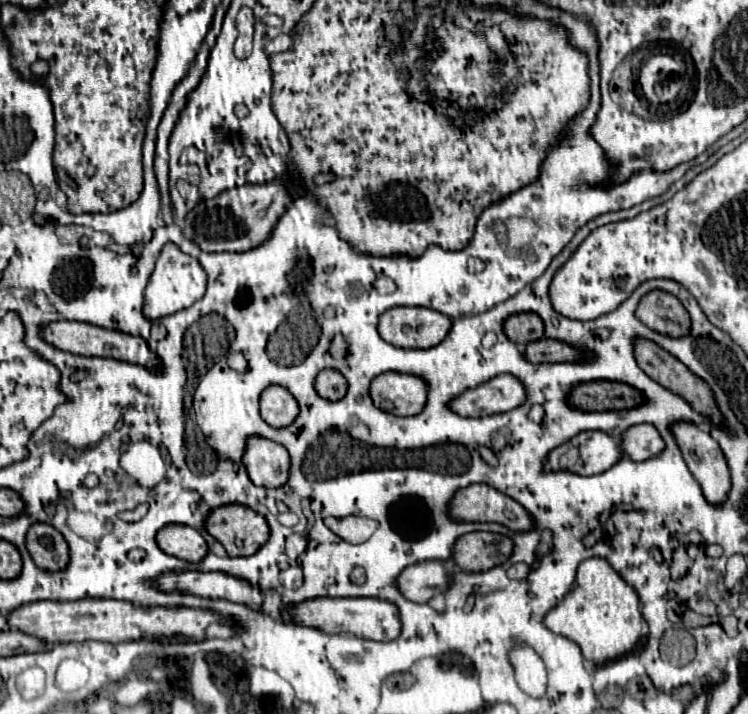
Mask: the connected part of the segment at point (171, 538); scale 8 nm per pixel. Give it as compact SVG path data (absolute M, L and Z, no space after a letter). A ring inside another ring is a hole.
M166 525L158 531L158 545L164 553L188 563L198 563L208 555L208 543L194 527L188 525Z

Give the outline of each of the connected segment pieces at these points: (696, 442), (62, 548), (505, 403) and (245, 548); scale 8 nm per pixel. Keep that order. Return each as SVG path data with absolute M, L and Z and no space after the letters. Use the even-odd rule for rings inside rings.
M674 425L674 437L678 441L678 447L682 449L684 461L688 465L692 477L700 483L706 501L712 505L722 505L726 501L726 495L732 485L730 485L730 471L728 471L720 445L710 437L710 433L702 431L698 425Z
M36 523L30 527L26 535L26 547L34 563L44 571L62 571L70 561L66 539L60 531L46 523Z
M498 375L456 397L450 407L462 417L484 417L512 411L526 401L526 387L514 375Z
M226 505L216 509L208 517L206 529L224 545L230 557L254 555L270 537L266 519L244 505Z

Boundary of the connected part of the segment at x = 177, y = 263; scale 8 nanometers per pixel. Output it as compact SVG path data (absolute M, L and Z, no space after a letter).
M166 243L158 261L156 261L156 269L148 281L146 287L146 305L144 305L144 315L152 321L172 315L180 309L190 307L192 303L196 303L198 299L202 299L204 291L206 291L206 271L202 269L202 265L198 263L198 259L182 253L174 243Z

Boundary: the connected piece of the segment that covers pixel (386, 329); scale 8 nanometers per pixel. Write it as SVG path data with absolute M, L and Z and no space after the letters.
M392 307L382 313L378 333L386 343L402 349L430 349L446 337L452 321L428 307Z

